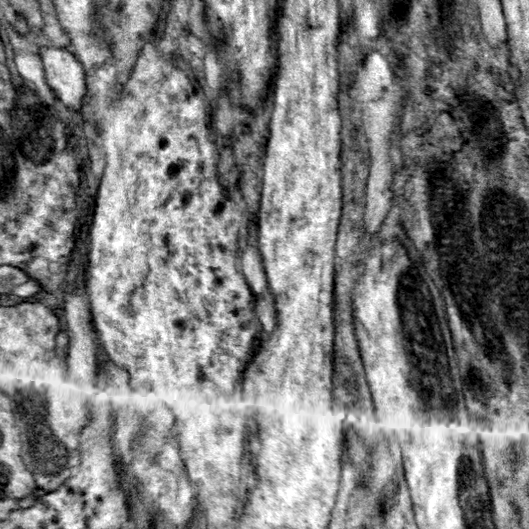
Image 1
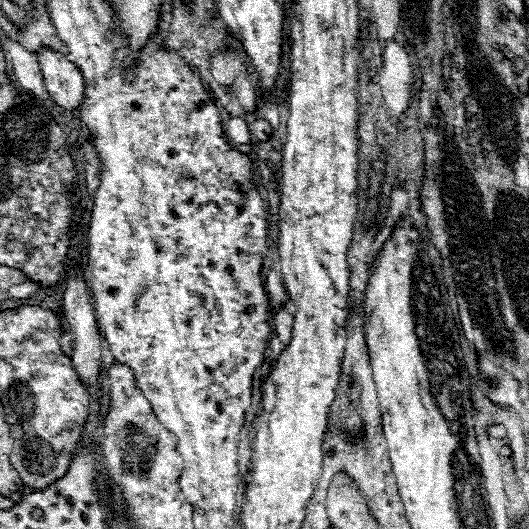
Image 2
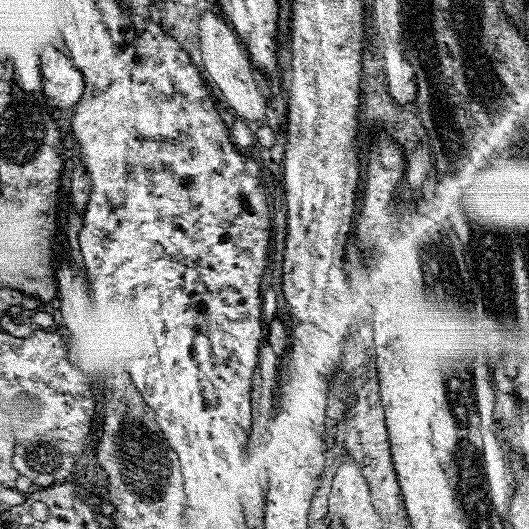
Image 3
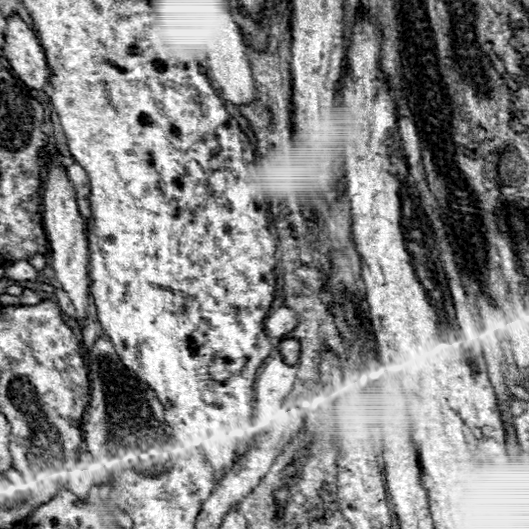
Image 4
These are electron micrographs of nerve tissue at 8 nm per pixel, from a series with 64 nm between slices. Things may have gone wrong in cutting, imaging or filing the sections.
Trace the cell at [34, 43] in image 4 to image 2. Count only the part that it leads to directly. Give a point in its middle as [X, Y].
[64, 82]

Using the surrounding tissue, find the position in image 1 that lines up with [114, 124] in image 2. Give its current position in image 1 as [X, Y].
[113, 117]

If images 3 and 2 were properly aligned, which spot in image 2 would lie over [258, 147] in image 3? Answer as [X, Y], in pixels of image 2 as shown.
[257, 138]

